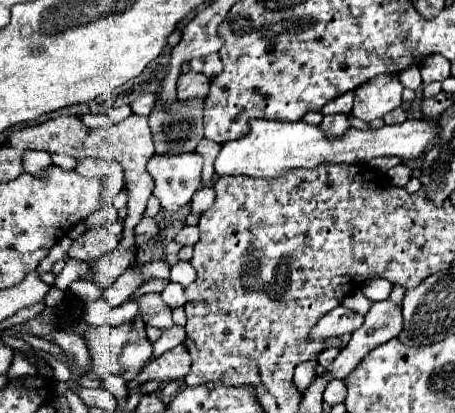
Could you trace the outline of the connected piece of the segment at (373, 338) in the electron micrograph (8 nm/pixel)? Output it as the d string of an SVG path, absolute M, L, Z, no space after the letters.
M380 301L368 311L364 325L352 333L350 343L340 351L334 363L326 369L330 379L344 379L374 347L394 339L402 331L400 305Z

